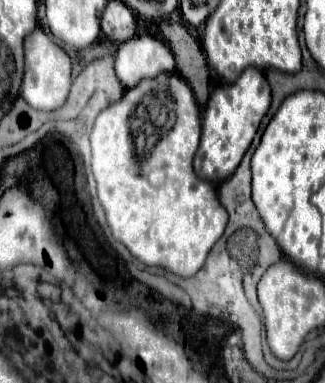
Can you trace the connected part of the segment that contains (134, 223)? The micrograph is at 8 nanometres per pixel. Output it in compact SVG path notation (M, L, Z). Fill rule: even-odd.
M177 72L161 74L161 78L145 78L125 90L121 100L99 112L91 132L91 168L113 238L125 244L143 264L161 266L183 278L199 272L229 222L215 186L193 172L199 136L201 114L195 94ZM157 86L173 86L177 122L173 122L173 130L169 130L165 138L157 138L157 144L141 158L141 152L133 146L133 134L129 134L129 114L133 114L137 98L149 94L149 90L157 90Z

